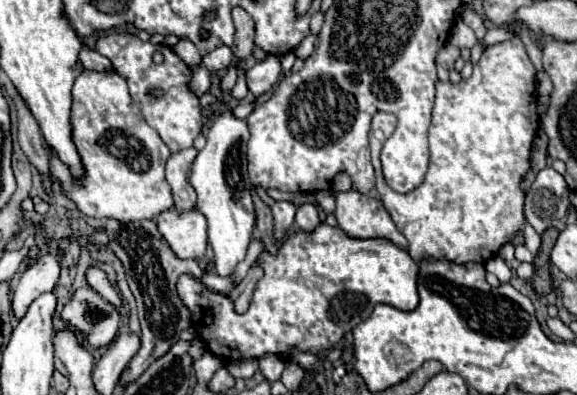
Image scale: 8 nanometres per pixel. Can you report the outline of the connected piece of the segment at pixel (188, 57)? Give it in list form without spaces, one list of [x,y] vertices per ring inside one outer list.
[[[181,39],[181,41],[173,47],[173,51],[175,51],[187,65],[199,65],[199,63],[201,63],[201,53],[199,53],[199,49],[197,49],[191,41],[187,41],[187,39]]]

